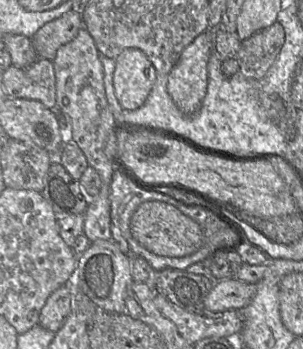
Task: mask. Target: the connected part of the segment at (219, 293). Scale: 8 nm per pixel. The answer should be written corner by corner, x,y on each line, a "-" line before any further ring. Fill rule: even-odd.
235,278
220,280
204,299
204,307
209,311
240,310
250,304
256,291
256,284

